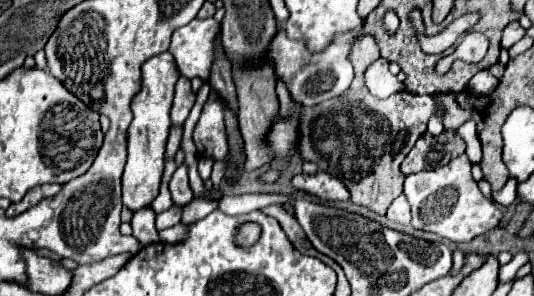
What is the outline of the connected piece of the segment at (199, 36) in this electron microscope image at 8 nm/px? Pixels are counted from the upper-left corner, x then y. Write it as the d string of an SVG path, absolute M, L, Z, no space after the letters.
M194 19L172 34L170 53L174 55L180 75L188 79L200 77L204 83L210 81L218 35L220 23L214 19Z

